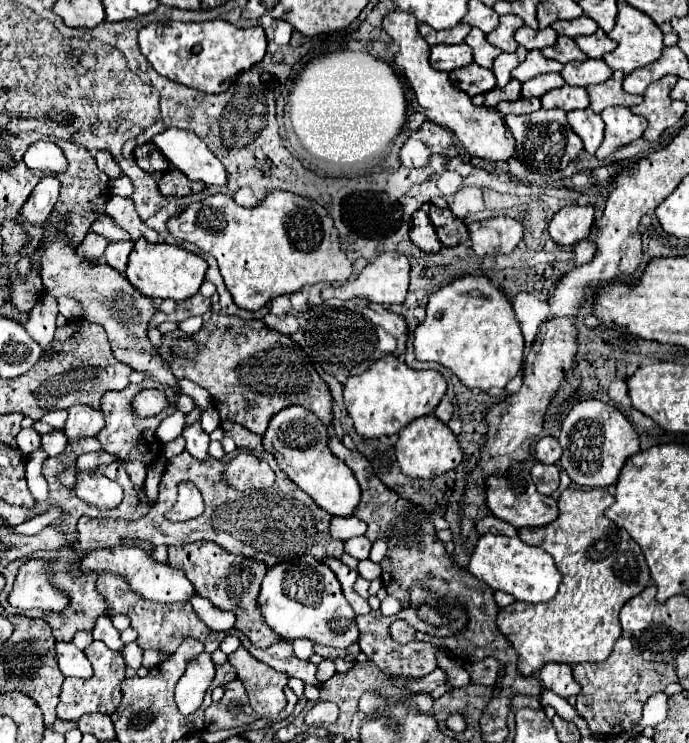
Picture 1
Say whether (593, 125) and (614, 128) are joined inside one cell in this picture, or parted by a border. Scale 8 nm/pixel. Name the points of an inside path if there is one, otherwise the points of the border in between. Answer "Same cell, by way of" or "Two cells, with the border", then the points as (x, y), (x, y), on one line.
Two cells, with the border (595, 155), (597, 153), (597, 150), (601, 147), (601, 144), (604, 140), (605, 123), (603, 122), (601, 115)

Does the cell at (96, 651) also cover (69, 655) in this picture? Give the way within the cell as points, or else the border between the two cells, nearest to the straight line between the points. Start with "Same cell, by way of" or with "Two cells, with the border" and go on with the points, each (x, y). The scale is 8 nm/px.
Two cells, with the border (66, 677), (87, 679), (93, 675), (91, 663), (89, 662), (87, 656), (85, 656), (84, 651)

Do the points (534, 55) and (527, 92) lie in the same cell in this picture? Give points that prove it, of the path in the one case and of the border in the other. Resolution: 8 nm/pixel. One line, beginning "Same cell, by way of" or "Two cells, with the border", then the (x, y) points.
Two cells, with the border (522, 83), (527, 82), (527, 80), (531, 80), (531, 78), (535, 78), (535, 76), (540, 76), (541, 74), (561, 73)

